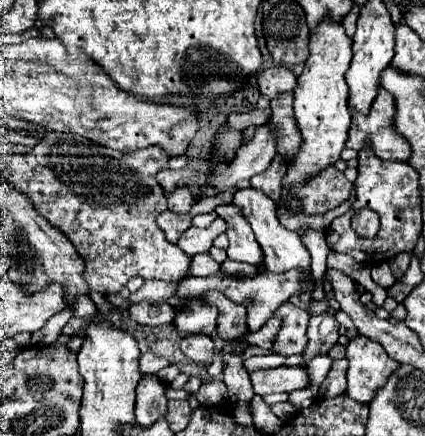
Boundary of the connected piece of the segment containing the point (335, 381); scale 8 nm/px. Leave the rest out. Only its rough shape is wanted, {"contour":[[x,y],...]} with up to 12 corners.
{"contour":[[347,359],[333,361],[320,395],[333,398],[347,389]]}

